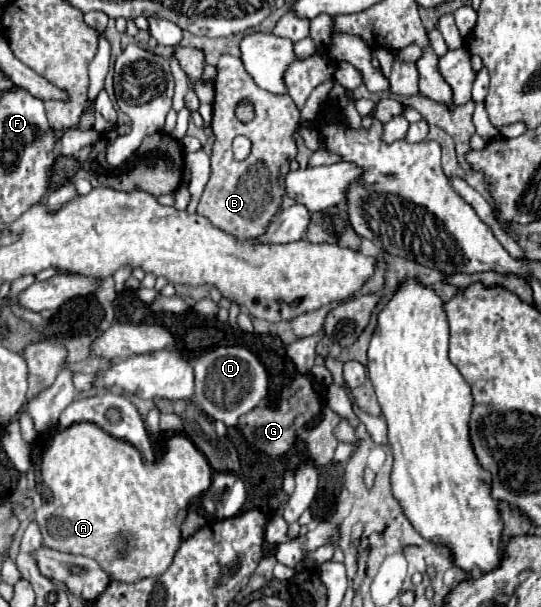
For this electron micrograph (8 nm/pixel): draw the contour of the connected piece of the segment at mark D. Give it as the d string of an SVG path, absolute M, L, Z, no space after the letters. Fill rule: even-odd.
M219 346L193 362L197 406L225 426L237 426L239 416L253 410L267 396L267 374L261 362L241 346Z

